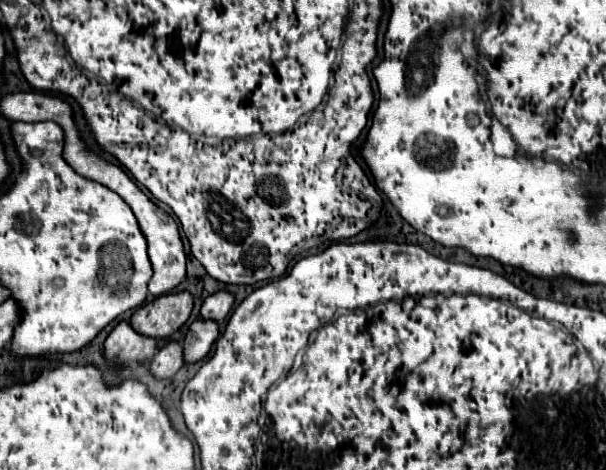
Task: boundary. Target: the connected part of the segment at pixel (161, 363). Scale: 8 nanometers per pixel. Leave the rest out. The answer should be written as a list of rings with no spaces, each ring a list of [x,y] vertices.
[[[172,341],[172,343],[168,343],[166,347],[162,347],[162,349],[154,355],[154,359],[152,359],[152,363],[150,363],[150,373],[152,373],[156,379],[166,379],[166,377],[170,379],[182,365],[184,365],[182,347],[180,347],[180,343]]]

